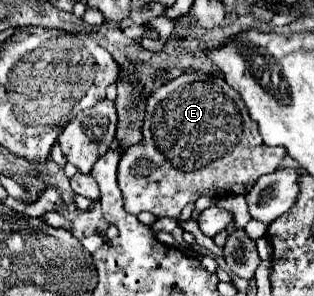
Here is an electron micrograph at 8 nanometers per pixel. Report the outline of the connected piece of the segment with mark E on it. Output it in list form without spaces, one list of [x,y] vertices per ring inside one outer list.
[[[186,71],[152,93],[142,133],[144,141],[130,147],[118,163],[118,187],[124,195],[124,211],[130,215],[150,211],[156,217],[170,217],[178,221],[184,205],[202,195],[212,199],[214,195],[216,199],[224,195],[246,195],[258,177],[276,171],[286,155],[282,147],[270,149],[264,145],[240,95],[218,73],[204,75],[198,71]]]

